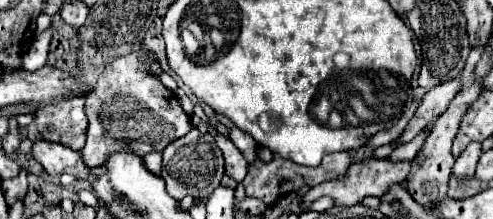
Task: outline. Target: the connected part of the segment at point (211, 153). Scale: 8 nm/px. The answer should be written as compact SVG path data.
M192 127L188 135L176 139L164 149L162 179L166 181L166 191L174 199L182 199L186 195L204 199L220 185L222 175L224 175L224 157L210 133L202 135L196 127Z

